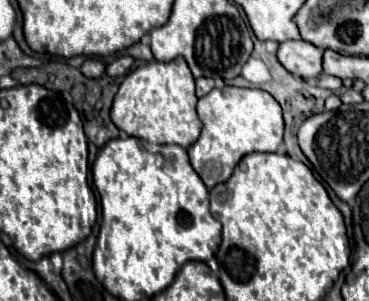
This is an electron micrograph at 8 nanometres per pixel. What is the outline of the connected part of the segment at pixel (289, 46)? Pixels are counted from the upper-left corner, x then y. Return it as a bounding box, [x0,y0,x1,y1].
[277,41,321,81]

